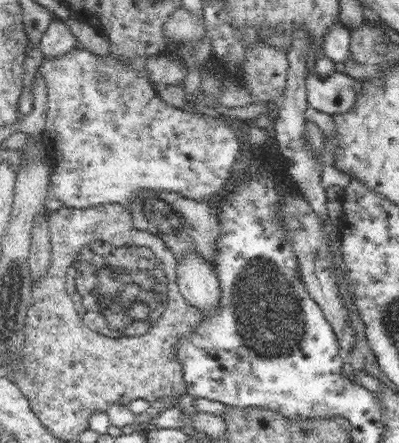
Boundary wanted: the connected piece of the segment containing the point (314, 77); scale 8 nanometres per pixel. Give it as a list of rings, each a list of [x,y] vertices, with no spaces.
[[[312,66],[306,68],[304,84],[306,84],[308,102],[316,110],[326,112],[330,116],[344,114],[350,108],[354,108],[356,96],[362,90],[362,82],[348,74],[332,72],[330,76],[322,78],[316,74],[316,70]]]

